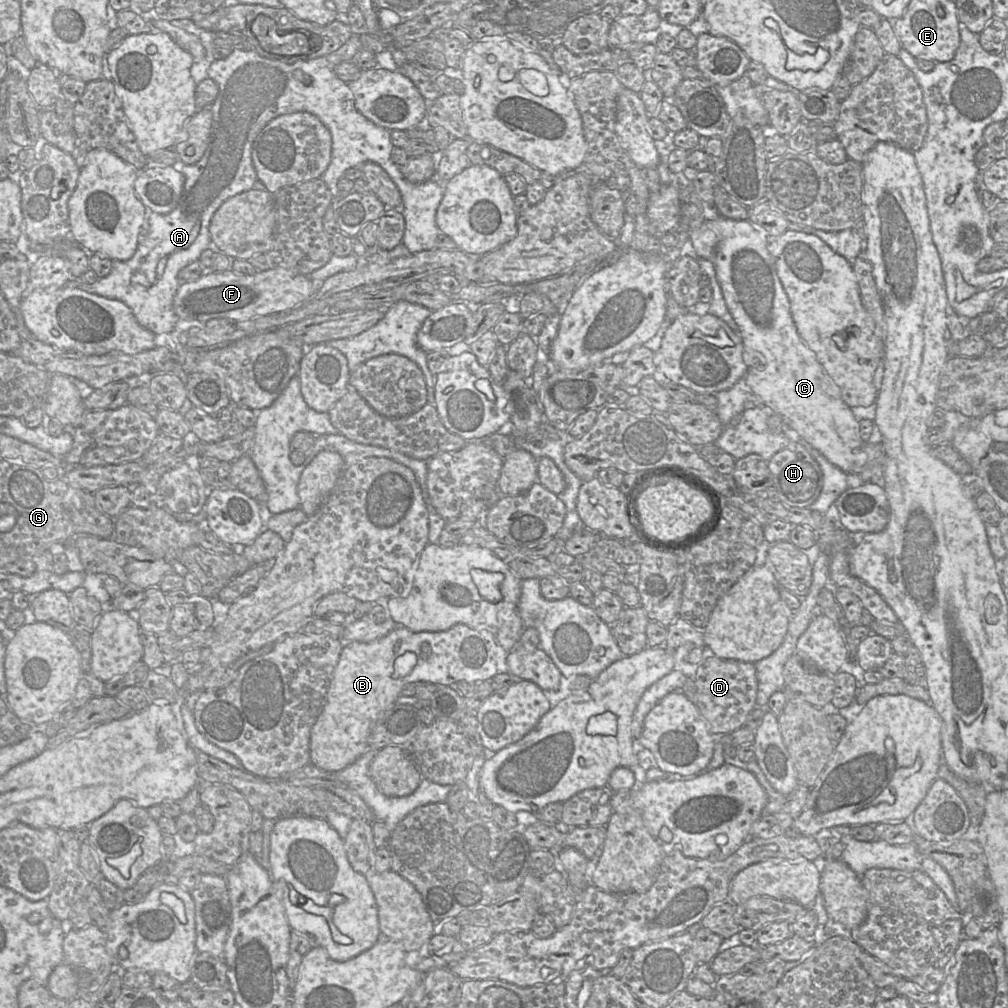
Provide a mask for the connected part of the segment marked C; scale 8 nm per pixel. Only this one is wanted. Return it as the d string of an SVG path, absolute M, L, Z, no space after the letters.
M717 210L712 211L706 226L714 230L719 239L712 262L726 306L740 331L748 388L774 414L783 418L797 439L819 451L845 473L859 473L866 454L858 422L842 400L839 387L798 334L788 296L767 249L769 237L748 219L725 218Z

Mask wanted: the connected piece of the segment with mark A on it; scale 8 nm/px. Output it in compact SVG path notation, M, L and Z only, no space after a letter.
M353 34L338 50L330 54L293 63L263 57L255 49L244 50L238 47L228 57L213 60L207 73L218 84L219 93L211 104L213 123L209 143L204 155L197 163L193 165L179 164L179 170L185 176L185 183L177 207L166 214L153 212L149 217L148 234L143 241L138 243L135 254L126 261L112 260L112 269L106 277L99 278L97 282L91 285L74 278L71 278L67 284L78 284L78 287L87 292L122 301L132 310L139 324L155 335L171 333L179 320L174 310L174 298L180 286L179 272L193 262L200 262L202 252L212 246L209 227L218 208L229 198L253 189L254 183L258 179L251 155L255 138L272 119L280 115L297 112L309 112L317 116L331 133L331 160L321 178L332 197L338 195L338 180L348 168L359 167L367 161L378 164L386 171L402 196L400 209L405 220L403 244L411 254L434 249L436 236L439 233L436 224L436 211L443 197L444 184L436 178L423 183L412 183L403 176L391 159L394 147L391 142L391 131L374 124L355 108L352 91L348 84L335 73L335 67L339 63L352 60L360 50L361 36Z

